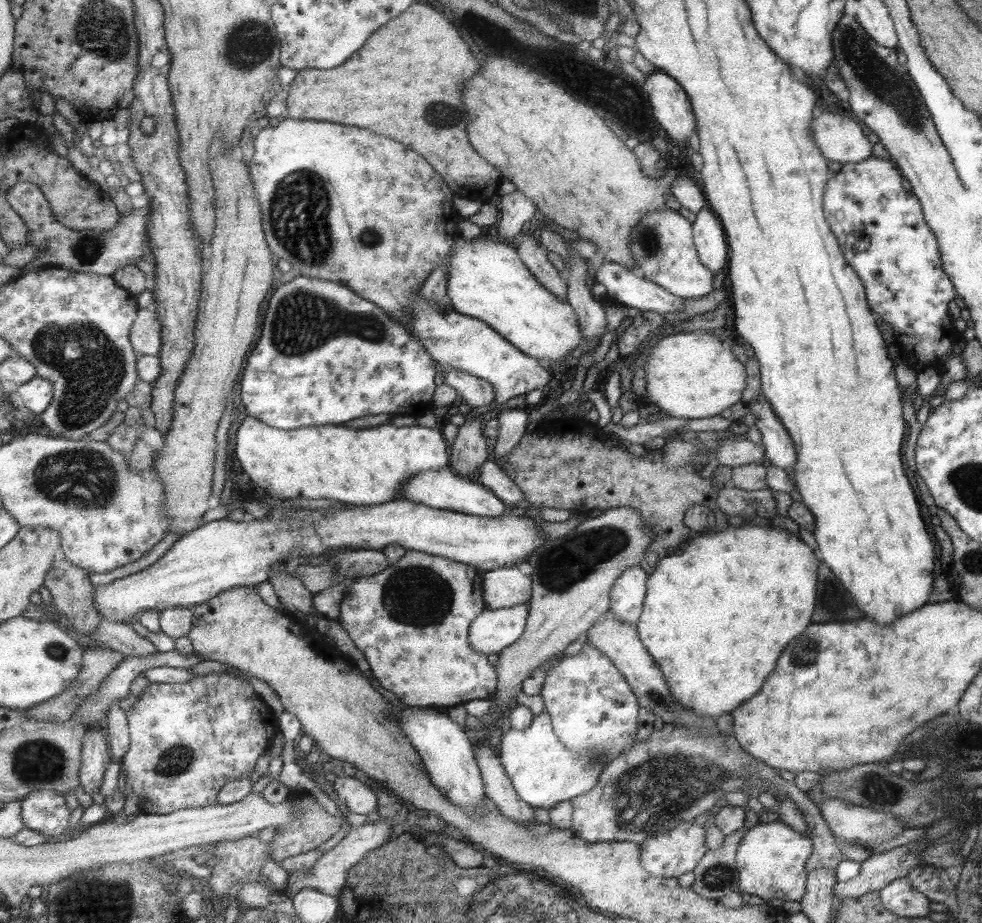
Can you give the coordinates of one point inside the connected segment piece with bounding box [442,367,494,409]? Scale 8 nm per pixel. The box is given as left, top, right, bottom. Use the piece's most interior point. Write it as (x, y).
(476, 391)

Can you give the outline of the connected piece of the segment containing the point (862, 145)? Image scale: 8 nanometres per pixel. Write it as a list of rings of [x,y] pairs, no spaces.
[[[823,111],[812,120],[810,133],[823,156],[841,165],[871,157],[867,131],[852,116]]]

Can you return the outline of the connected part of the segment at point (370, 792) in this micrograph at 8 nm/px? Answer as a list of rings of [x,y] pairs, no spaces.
[[[336,774],[333,786],[346,814],[379,813],[380,801],[377,801],[375,790],[366,786],[361,780]]]

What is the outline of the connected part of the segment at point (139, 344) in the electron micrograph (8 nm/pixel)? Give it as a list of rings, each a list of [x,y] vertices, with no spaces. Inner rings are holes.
[[[156,303],[145,309],[139,309],[131,332],[131,343],[138,356],[157,356],[162,349],[162,331],[156,313]]]

